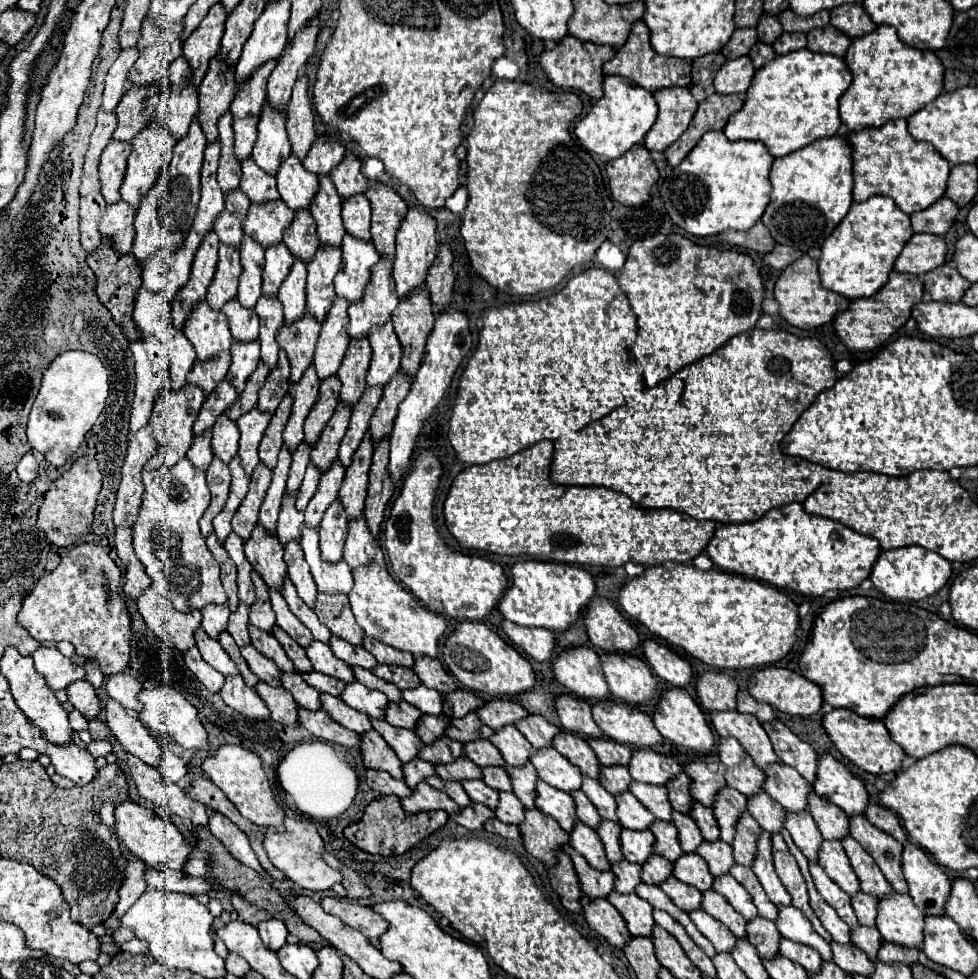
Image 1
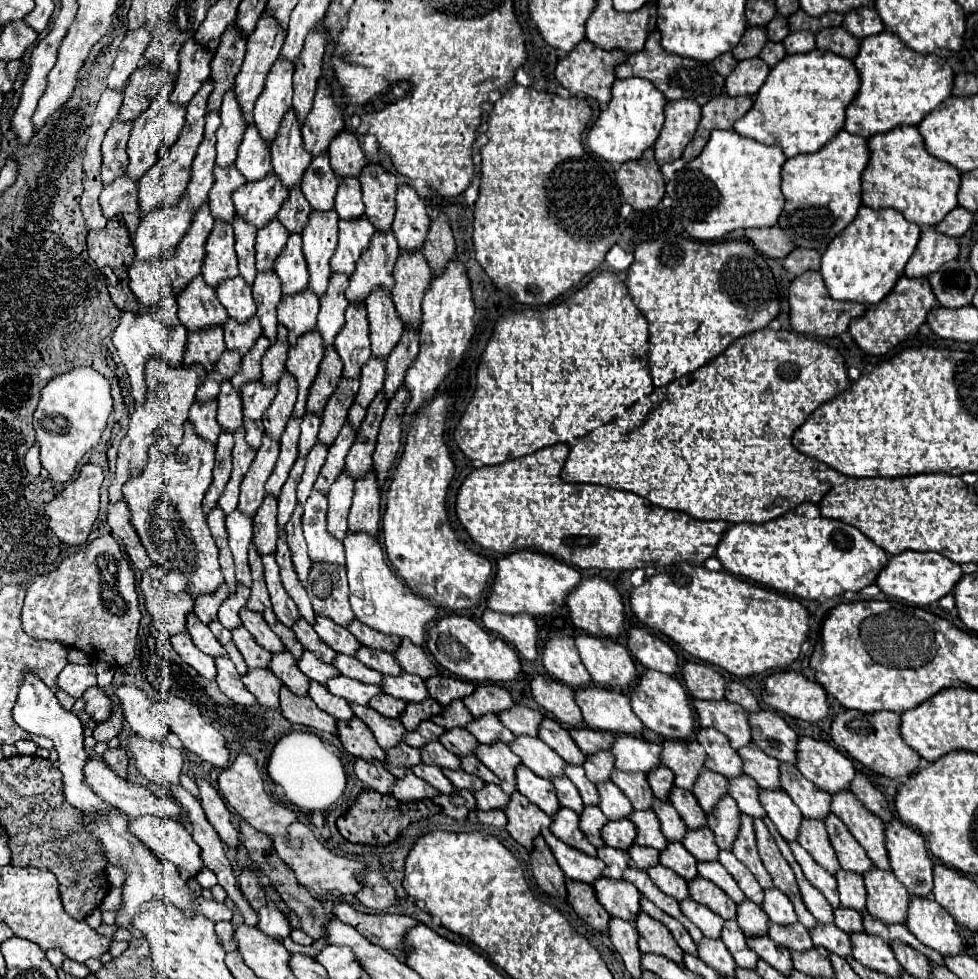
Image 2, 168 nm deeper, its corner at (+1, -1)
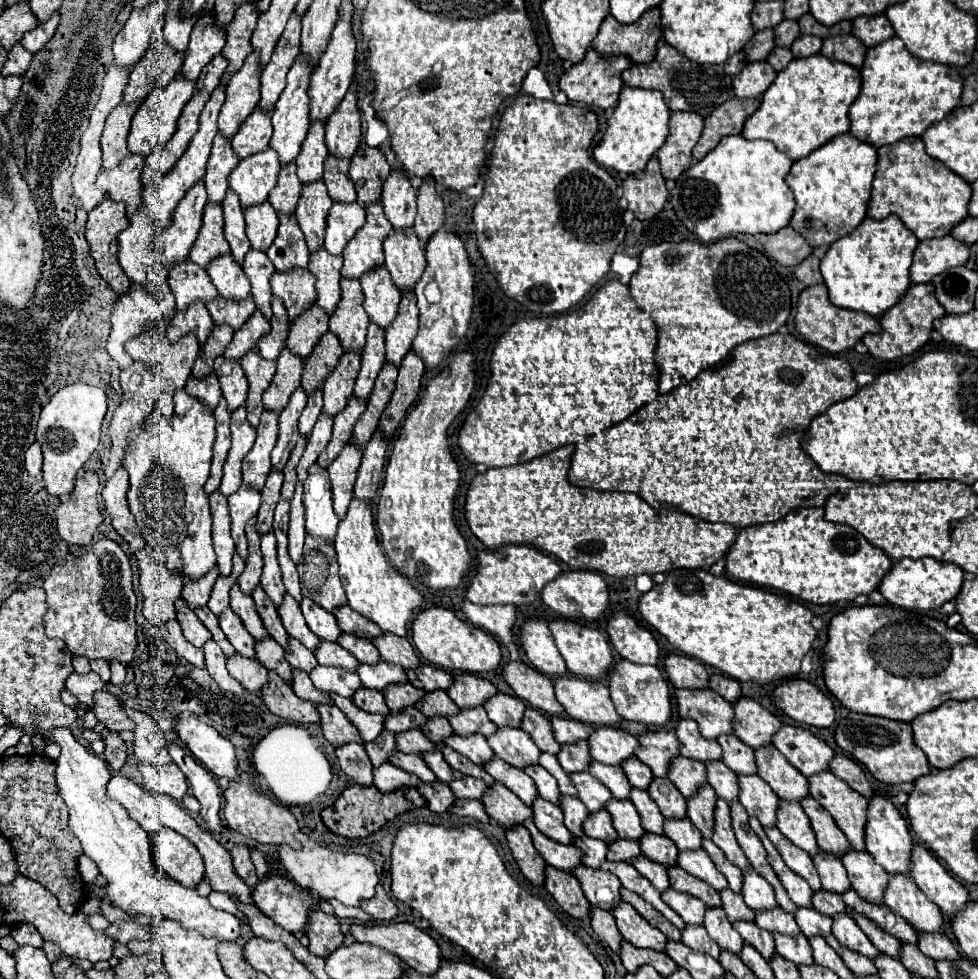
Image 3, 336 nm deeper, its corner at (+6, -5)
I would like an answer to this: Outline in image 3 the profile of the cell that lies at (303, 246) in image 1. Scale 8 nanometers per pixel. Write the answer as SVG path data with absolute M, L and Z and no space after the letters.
M292 162L292 166L282 166L276 188L272 190L272 194L268 194L268 202L278 212L294 214L298 198L300 198L300 188L302 188L302 184L296 176L296 164Z

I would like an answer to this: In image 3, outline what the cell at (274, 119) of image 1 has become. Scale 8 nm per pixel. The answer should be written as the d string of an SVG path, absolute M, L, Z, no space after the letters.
M294 14L288 20L284 34L280 36L268 66L264 66L262 70L262 88L260 88L262 98L258 102L260 108L272 110L272 106L276 104L278 96L286 86L286 74L298 54L300 54L300 18L296 18Z

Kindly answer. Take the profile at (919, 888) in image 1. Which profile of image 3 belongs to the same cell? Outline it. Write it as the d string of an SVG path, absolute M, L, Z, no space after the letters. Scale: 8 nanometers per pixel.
M874 794L868 800L866 810L866 828L864 828L864 842L866 850L874 856L874 860L888 872L888 874L910 874L910 852L912 852L912 836L908 832L906 820L900 810L884 796Z

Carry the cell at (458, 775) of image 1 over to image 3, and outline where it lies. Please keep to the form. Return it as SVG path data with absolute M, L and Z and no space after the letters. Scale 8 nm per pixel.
M412 728L396 734L396 748L408 754L422 754L426 750L434 750L434 744L418 728Z

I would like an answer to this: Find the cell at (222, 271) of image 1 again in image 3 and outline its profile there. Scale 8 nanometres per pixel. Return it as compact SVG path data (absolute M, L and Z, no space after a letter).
M208 202L208 206L204 208L200 234L198 234L198 238L190 250L190 258L198 266L208 268L210 260L214 260L222 254L228 254L228 252L230 252L230 246L224 238L222 206L212 206L212 202Z

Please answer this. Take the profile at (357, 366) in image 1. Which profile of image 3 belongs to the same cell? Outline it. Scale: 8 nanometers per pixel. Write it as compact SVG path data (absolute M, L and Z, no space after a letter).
M342 278L342 298L330 316L330 332L336 334L344 350L362 348L366 342L366 328L370 324L362 306L364 294L360 282L354 278Z

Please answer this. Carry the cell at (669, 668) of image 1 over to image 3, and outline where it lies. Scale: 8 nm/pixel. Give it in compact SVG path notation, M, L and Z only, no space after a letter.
M616 612L608 618L606 632L618 654L634 664L658 664L658 644L654 636L626 612Z

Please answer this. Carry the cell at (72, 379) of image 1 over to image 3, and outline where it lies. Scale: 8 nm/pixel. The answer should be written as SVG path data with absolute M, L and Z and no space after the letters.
M70 384L58 390L52 400L42 408L36 440L44 452L44 482L52 496L68 496L74 490L76 472L86 464L100 440L100 426L106 414L106 392L88 384Z

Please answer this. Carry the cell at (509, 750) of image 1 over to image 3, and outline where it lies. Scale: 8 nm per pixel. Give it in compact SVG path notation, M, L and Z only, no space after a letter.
M476 706L476 708L472 708L472 710L460 710L458 714L454 714L454 716L448 718L448 720L450 720L454 732L456 732L456 734L462 734L462 736L476 734L476 732L488 736L488 734L492 734L492 732L496 730L496 726L488 720L486 710L484 710L482 706L480 706L480 708Z

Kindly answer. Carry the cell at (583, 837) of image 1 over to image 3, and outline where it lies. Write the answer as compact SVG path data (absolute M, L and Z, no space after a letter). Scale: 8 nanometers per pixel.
M536 798L532 802L532 814L534 814L534 824L540 832L544 832L548 838L560 842L560 844L572 844L572 834L568 832L568 828L564 826L564 816L560 806L544 800L544 798Z

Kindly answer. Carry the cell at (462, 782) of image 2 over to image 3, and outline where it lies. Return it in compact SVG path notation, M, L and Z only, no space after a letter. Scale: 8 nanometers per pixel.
M436 744L436 750L432 750L432 752L428 752L428 754L422 754L422 758L426 760L426 764L428 764L428 768L436 774L436 778L440 780L440 782L452 782L454 780L454 772L452 772L452 768L444 762L444 758L442 758L442 744Z

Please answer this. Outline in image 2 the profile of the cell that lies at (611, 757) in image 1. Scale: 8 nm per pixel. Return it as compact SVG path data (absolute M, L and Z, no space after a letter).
M573 728L571 736L585 756L597 754L597 750L611 750L613 740L615 740L613 734L597 732L597 730L591 730L591 728Z

